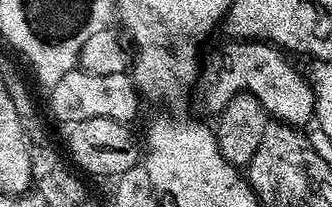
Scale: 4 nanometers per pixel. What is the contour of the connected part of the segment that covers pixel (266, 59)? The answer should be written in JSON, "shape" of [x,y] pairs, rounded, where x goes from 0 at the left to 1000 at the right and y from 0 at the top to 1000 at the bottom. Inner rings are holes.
{"shape":[[[690,188],[681,203],[669,237],[648,242],[620,295],[614,280],[587,411],[587,449],[605,464],[605,488],[633,527],[633,551],[663,546],[666,522],[711,449],[753,449],[774,469],[801,551],[864,604],[919,614],[946,580],[943,430],[931,415],[922,357],[910,338],[904,353],[843,232],[786,188]]]}

